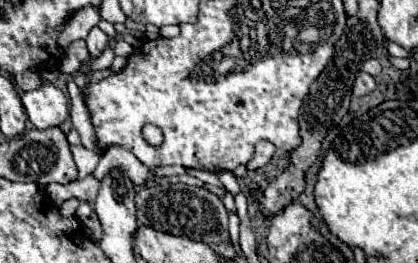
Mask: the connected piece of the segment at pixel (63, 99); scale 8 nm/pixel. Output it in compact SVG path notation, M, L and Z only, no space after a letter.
M44 83L32 91L22 91L20 95L28 119L36 129L56 127L68 119L68 97L52 83Z

